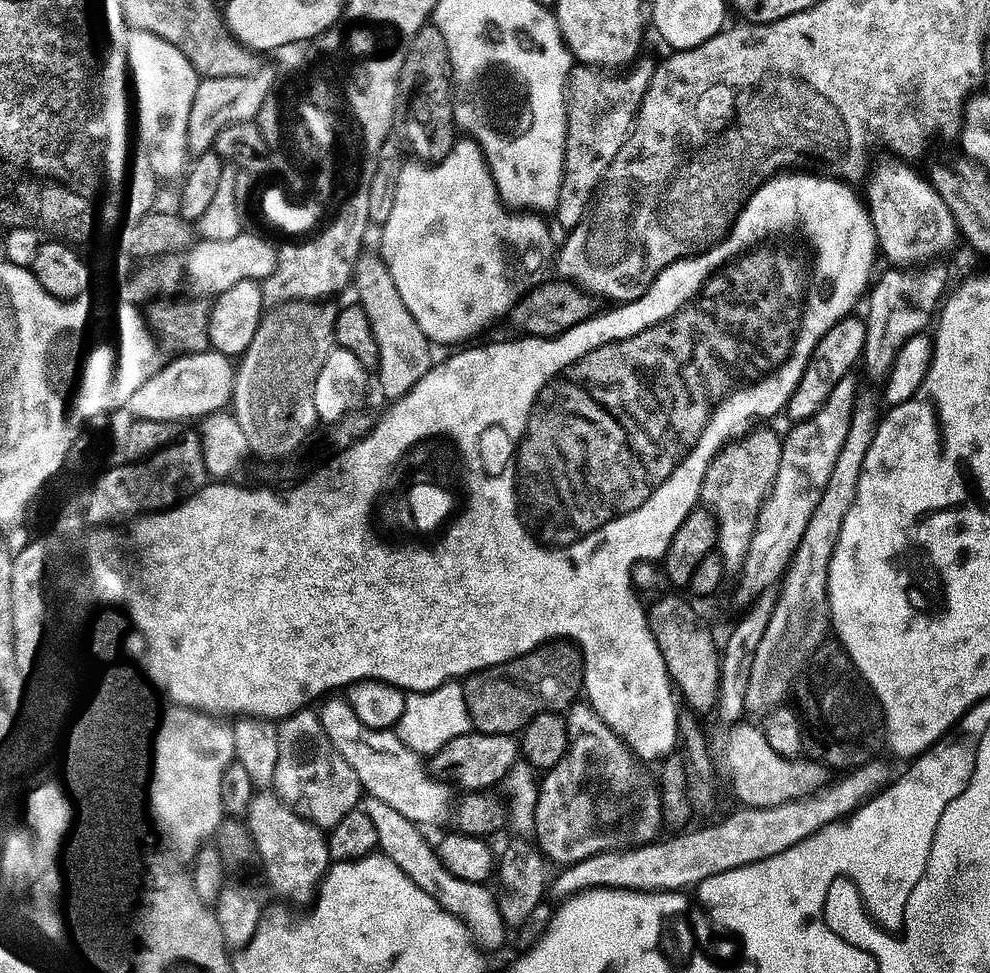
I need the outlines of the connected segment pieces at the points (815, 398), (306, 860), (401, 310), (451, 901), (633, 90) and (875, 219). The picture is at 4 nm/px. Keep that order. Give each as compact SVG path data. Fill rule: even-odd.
M849 318L841 320L840 323L833 325L826 335L820 337L820 343L816 345L816 352L812 355L810 366L798 386L794 390L794 398L790 398L786 409L786 416L792 422L809 420L826 406L826 398L834 394L834 386L842 382L842 378L853 375L852 367L859 365L864 358L864 347L866 346L867 326L863 319Z
M268 794L257 795L250 809L252 837L256 840L263 867L268 867L272 876L280 872L285 886L292 892L304 892L307 888L319 889L333 863L329 841L312 821L304 819L283 799L275 799L271 800ZM272 812L276 816L272 816Z
M362 255L356 267L355 290L360 295L359 307L370 318L370 324L374 326L374 338L378 338L380 388L388 402L397 402L410 394L418 382L422 382L422 378L432 372L434 345L426 338L426 334L422 334L422 326L414 322L414 314L406 310L406 302L402 302L402 294L398 294L398 286L394 286L388 265L379 255Z
M369 799L364 811L372 818L379 834L379 849L383 855L391 858L396 866L406 874L416 886L426 890L444 909L460 918L472 933L477 944L501 951L508 934L507 924L501 916L497 895L487 885L464 882L450 874L448 867L442 863L439 851L434 844L422 834L423 829L404 815L399 814L392 806L380 799Z
M641 59L623 74L613 74L599 67L580 66L568 82L568 137L566 138L565 172L562 178L561 198L554 219L564 227L565 233L573 230L588 216L588 210L604 176L614 158L628 140L636 116L656 73L657 65Z
M901 160L884 162L873 171L871 184L868 188L868 209L872 216L872 224L875 226L876 239L881 255L890 262L891 267L897 269L918 268L936 259L939 259L940 252L945 248L952 247L959 243L960 235L954 214L940 198L940 194L933 188L923 175L922 177L912 168L909 163Z

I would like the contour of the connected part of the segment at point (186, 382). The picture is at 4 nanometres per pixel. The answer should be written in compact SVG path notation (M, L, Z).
M209 350L182 354L174 359L164 366L156 383L142 388L134 396L130 410L137 421L144 420L154 426L179 425L215 415L231 403L238 388L238 368L231 357Z

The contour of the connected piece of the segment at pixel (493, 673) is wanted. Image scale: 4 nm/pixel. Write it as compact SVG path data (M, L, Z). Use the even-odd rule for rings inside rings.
M571 650L537 654L473 672L463 681L472 727L482 735L515 737L547 712L567 713L584 692L584 660Z

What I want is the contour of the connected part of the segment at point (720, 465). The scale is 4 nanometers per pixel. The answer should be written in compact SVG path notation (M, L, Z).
M760 426L748 435L729 444L710 466L700 491L703 507L711 512L718 529L718 555L725 569L743 569L760 507L768 499L782 462L784 441L781 433L771 432L771 427Z

